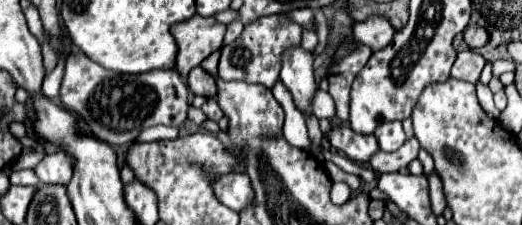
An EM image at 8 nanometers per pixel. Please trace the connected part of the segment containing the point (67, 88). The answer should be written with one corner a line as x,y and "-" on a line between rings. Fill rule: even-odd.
71,53
65,65
65,77
61,83
61,103
71,113
79,115
91,129
95,137
101,141
117,147
117,145
129,145
137,139
137,135
153,125
181,125
187,121
187,109
189,109
189,87
183,83
181,75
175,69
153,69
139,75
123,75
109,71
101,67
99,63
91,61
85,53

